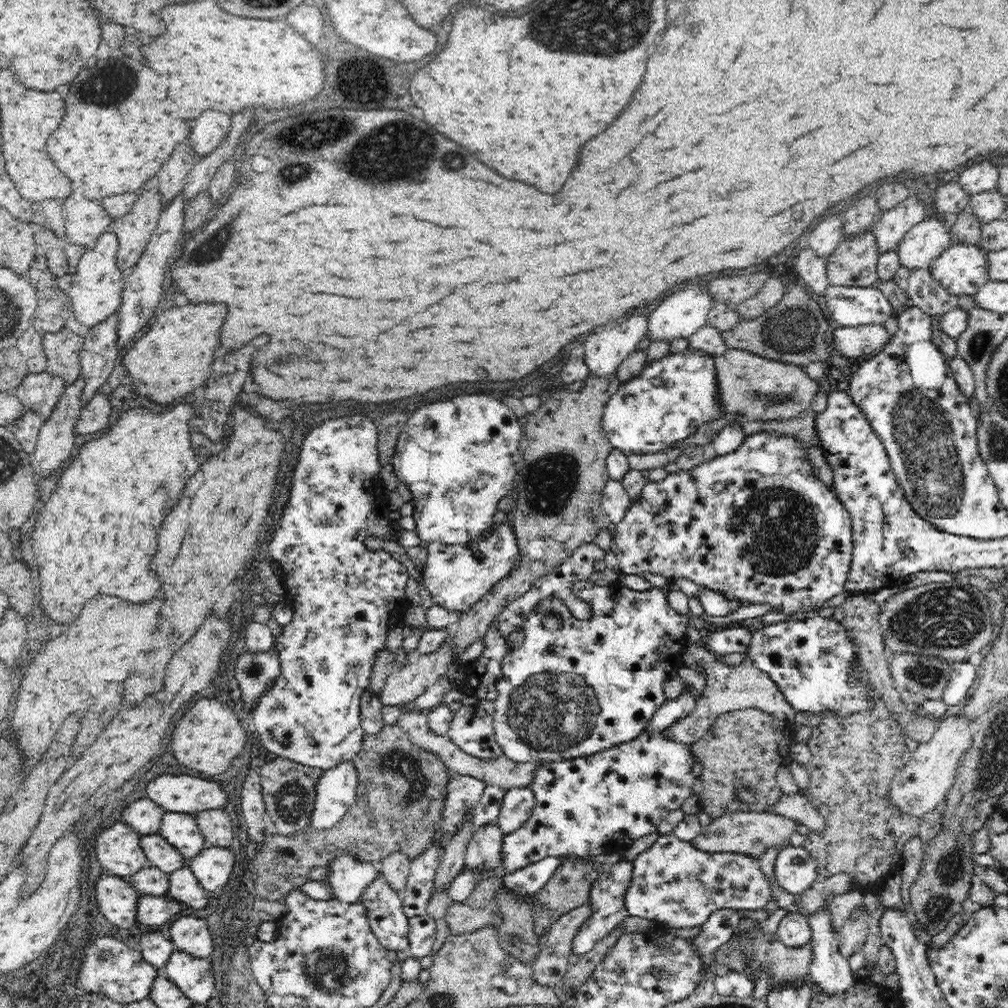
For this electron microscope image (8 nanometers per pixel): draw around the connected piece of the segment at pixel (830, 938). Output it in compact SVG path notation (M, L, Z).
M829 910L810 916L813 961L810 978L826 997L839 997L855 985L848 959L838 953L838 939L830 932Z

